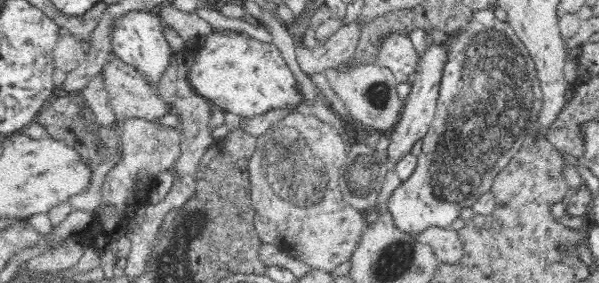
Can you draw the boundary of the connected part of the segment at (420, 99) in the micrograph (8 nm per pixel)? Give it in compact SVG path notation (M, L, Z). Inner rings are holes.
M460 31L453 32L451 34L442 34L435 41L429 44L425 51L419 55L418 63L416 66L415 76L411 82L411 89L409 89L409 95L404 99L404 108L397 125L392 129L393 133L388 137L389 143L389 166L392 167L401 159L401 157L407 155L412 149L413 144L416 141L423 140L423 137L428 133L429 127L436 114L436 103L439 97L439 88L441 85L441 79L443 79L443 73L445 73L445 65L449 61L449 52L451 40L461 35Z

